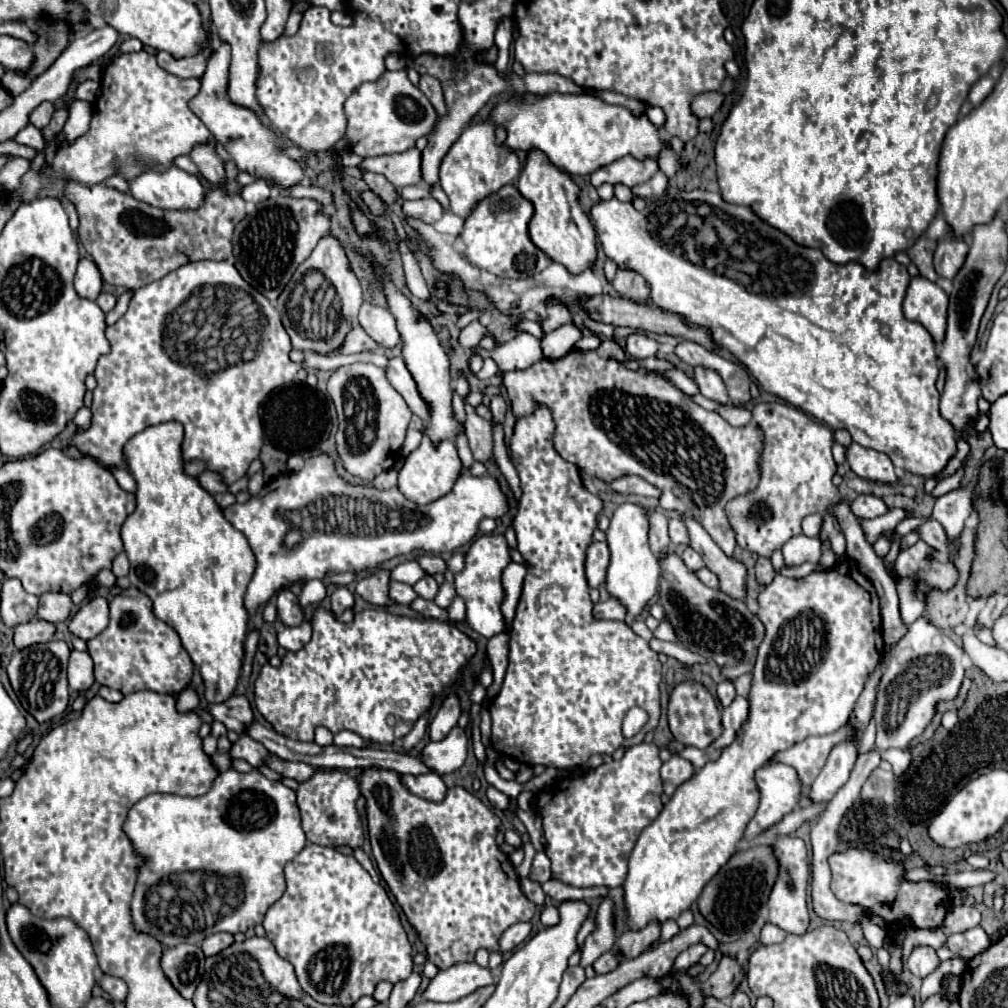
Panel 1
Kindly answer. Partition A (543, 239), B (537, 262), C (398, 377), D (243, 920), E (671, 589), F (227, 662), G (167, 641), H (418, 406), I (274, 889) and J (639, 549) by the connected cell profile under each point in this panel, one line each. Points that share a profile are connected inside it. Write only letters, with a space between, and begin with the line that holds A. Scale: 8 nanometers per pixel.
A
B
C H
D I
E
F
G
J

